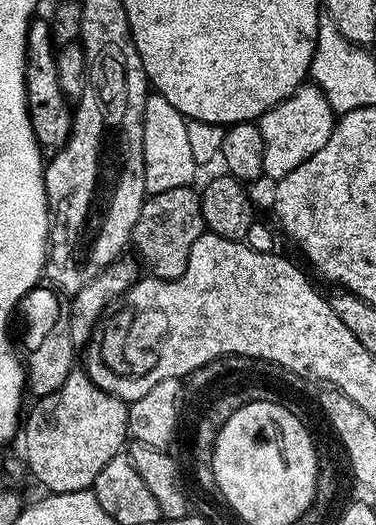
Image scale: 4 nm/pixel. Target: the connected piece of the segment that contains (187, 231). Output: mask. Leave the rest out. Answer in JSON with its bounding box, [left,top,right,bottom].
[131,184,206,281]

